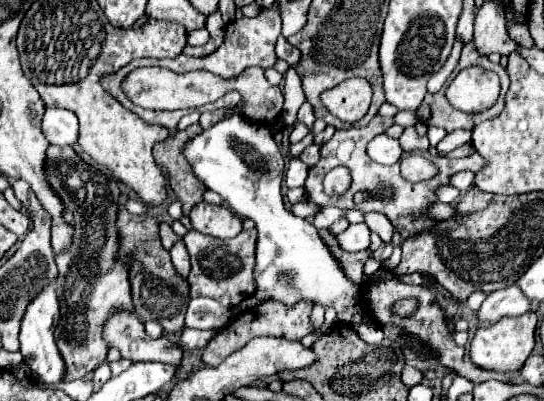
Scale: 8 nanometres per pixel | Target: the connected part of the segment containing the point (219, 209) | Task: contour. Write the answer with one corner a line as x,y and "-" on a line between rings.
201,202
191,210
189,218
197,232
213,238
221,238
221,240
233,238
243,230
241,218
227,206
213,206
213,204

